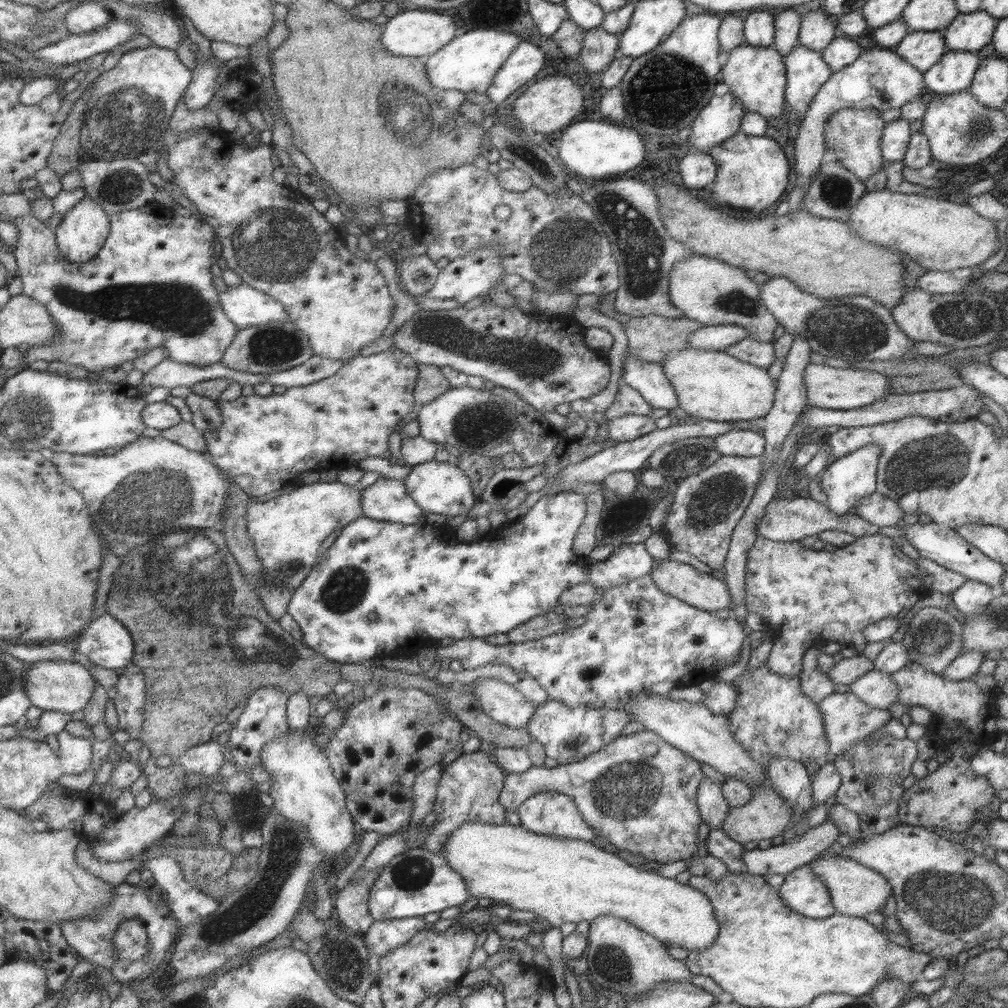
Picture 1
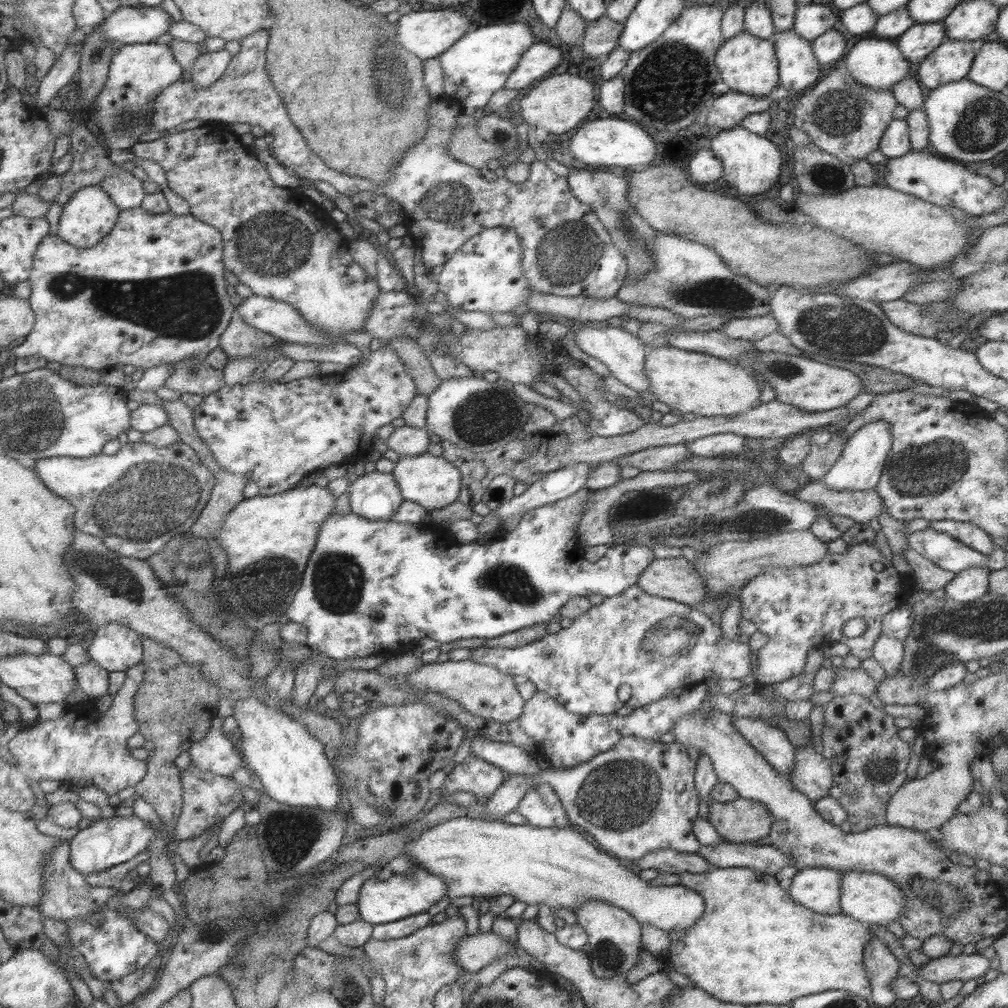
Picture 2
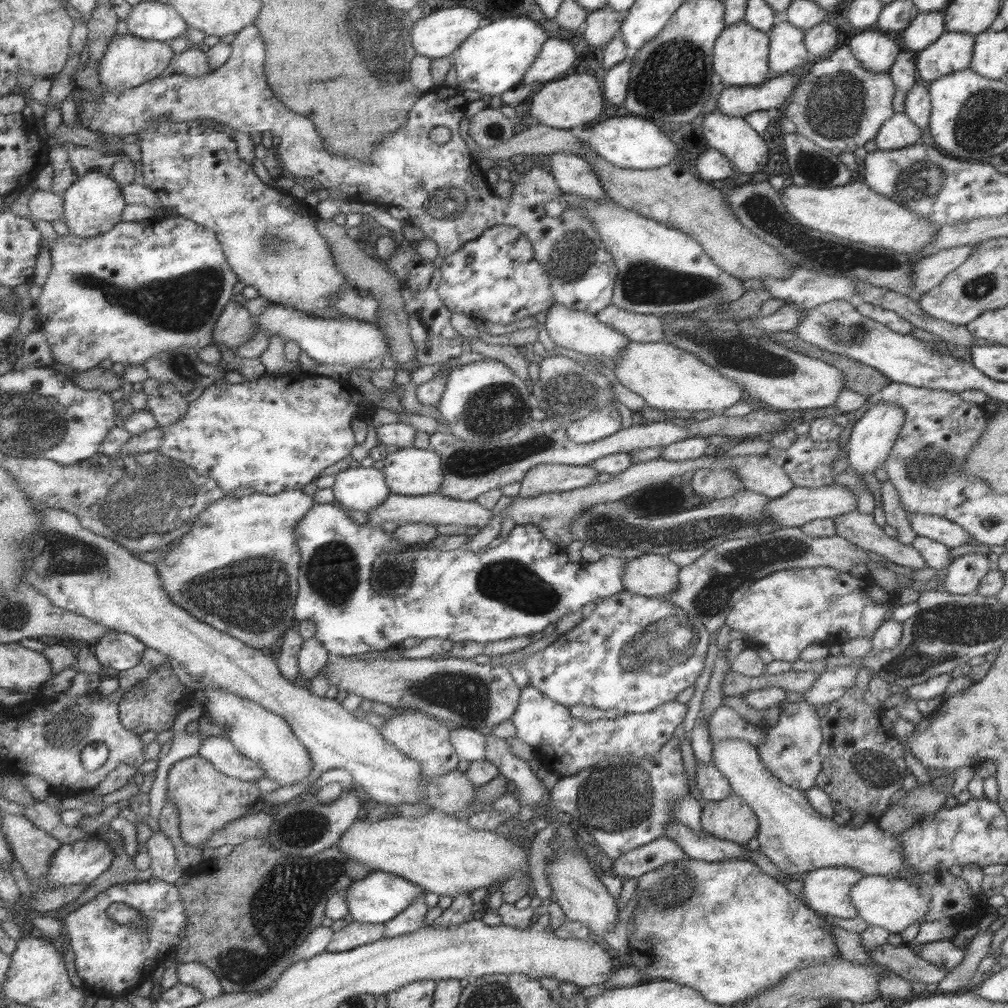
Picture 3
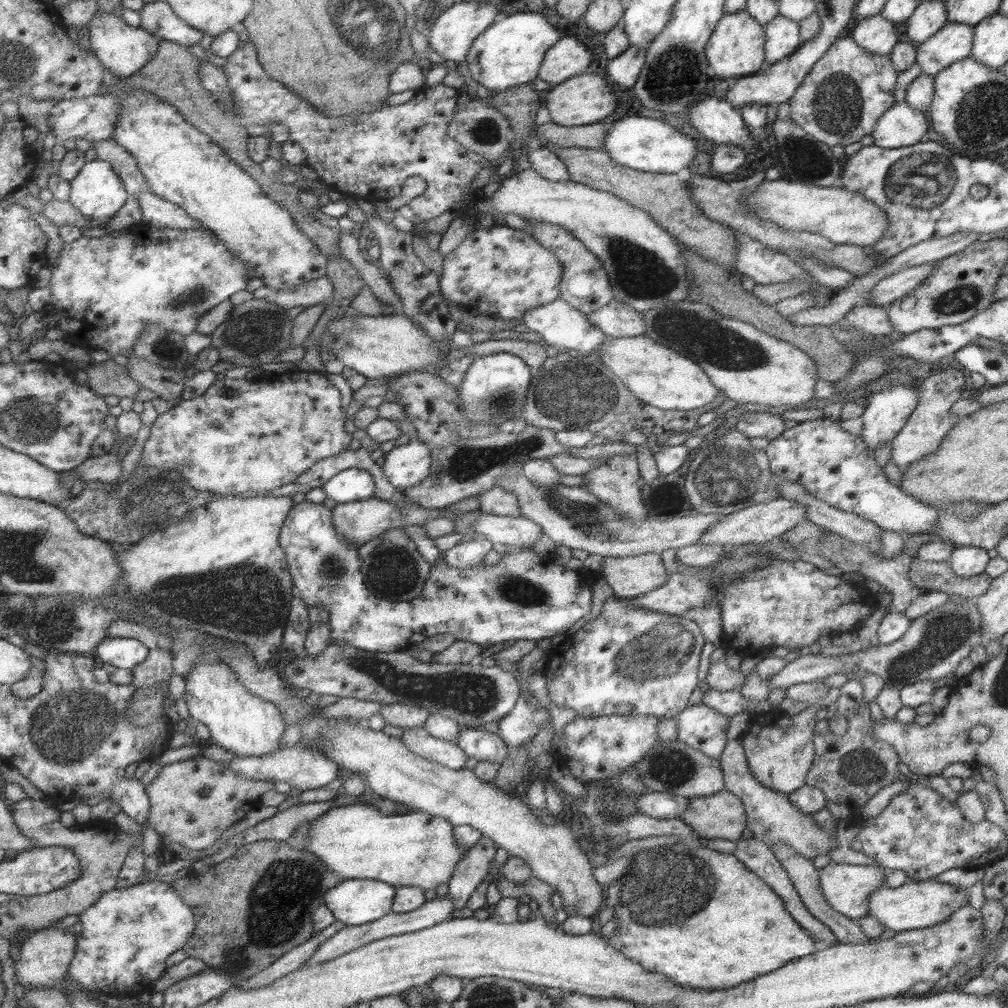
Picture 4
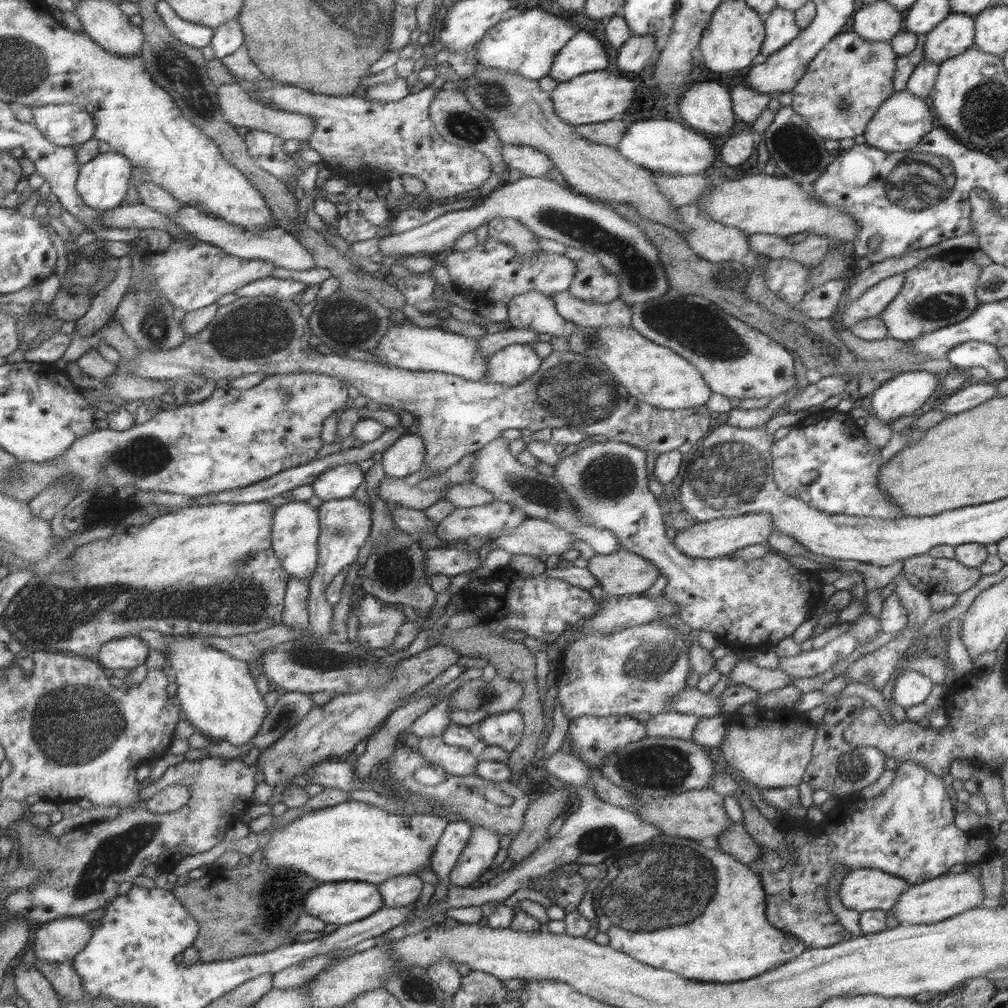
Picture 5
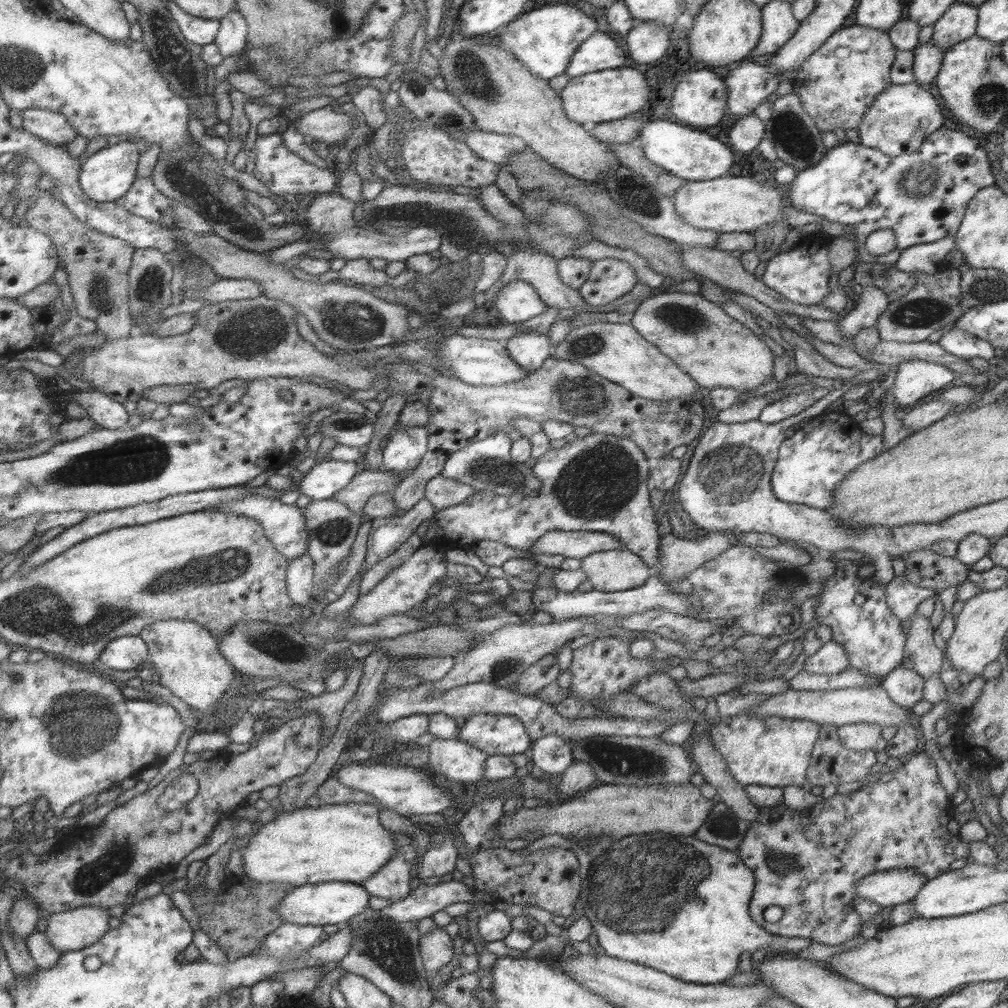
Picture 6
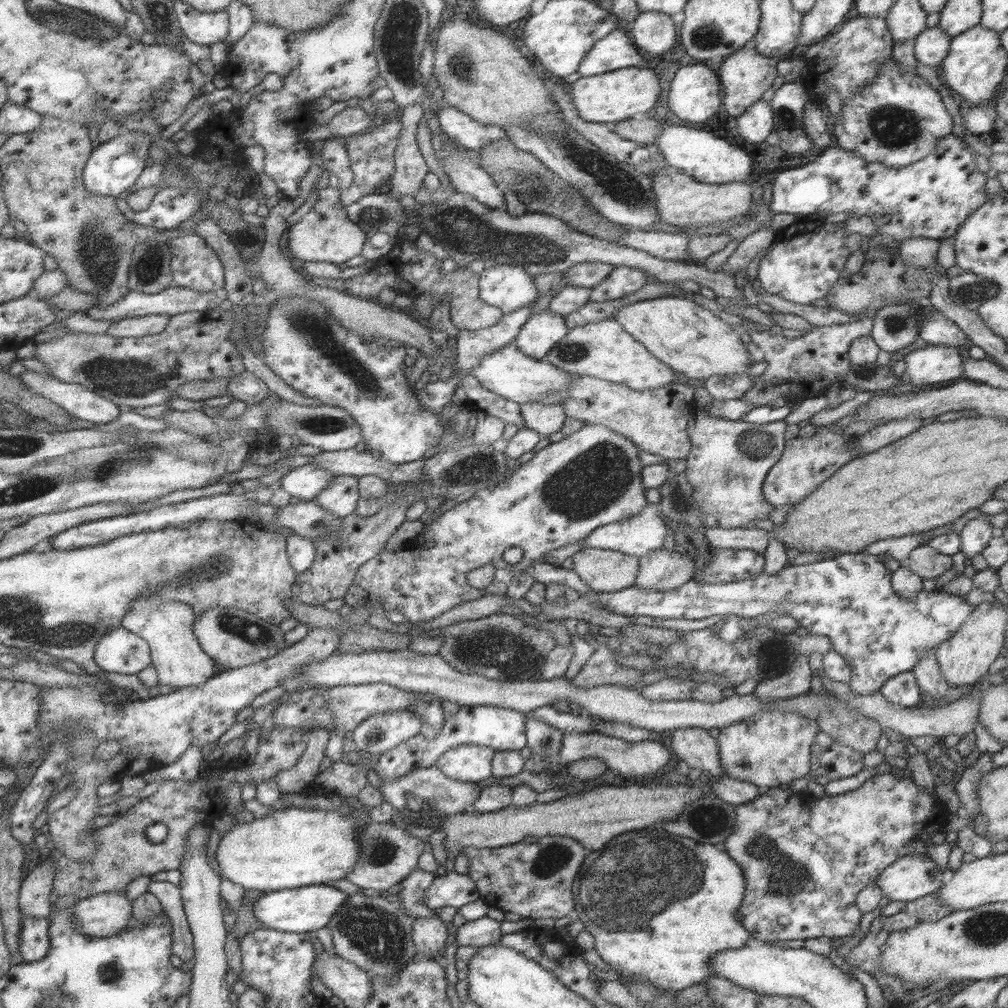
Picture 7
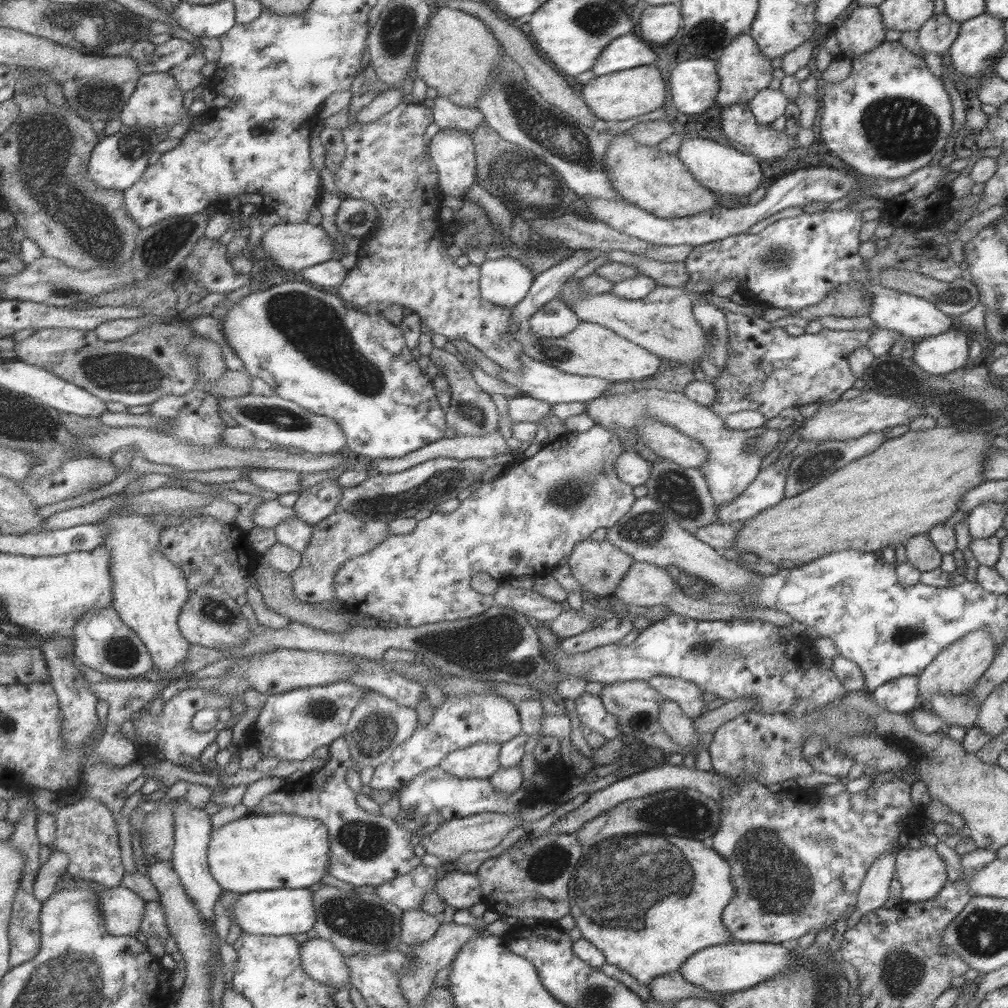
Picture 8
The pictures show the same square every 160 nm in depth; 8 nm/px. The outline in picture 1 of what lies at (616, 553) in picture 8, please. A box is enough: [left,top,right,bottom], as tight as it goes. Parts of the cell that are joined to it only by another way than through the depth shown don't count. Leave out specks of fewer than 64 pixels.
[648,559,730,613]

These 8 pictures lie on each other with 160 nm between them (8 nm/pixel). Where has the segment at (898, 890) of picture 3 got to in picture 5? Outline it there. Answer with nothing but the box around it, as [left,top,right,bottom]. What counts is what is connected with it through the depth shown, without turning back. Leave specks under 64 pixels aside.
[889,871,985,925]

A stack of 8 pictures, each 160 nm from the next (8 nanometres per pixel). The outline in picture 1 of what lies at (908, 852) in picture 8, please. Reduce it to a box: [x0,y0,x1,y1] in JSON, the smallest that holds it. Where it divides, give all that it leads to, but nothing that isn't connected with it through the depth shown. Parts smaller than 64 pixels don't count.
[778,865,835,918]

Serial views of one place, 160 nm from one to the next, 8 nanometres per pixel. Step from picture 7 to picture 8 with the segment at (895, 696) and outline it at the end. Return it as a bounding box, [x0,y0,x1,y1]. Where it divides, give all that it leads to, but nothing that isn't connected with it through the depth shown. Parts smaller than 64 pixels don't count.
[871,676,918,714]

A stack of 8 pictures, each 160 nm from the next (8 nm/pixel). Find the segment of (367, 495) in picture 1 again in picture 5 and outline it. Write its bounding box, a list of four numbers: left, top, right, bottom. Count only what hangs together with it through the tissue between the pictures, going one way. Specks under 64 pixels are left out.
[310,463,364,500]

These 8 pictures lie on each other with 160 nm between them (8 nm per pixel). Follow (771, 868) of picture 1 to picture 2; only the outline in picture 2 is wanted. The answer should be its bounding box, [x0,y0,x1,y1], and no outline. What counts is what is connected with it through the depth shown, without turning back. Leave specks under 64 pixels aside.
[696,841,792,875]

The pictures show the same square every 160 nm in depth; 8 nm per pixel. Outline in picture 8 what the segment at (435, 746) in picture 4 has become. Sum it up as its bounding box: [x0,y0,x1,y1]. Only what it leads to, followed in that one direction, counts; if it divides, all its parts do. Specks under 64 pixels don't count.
[441,742,500,778]

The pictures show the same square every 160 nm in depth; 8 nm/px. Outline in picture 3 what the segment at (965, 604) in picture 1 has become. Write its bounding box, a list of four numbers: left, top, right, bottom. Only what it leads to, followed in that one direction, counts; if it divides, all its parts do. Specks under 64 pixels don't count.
[943,553,994,594]

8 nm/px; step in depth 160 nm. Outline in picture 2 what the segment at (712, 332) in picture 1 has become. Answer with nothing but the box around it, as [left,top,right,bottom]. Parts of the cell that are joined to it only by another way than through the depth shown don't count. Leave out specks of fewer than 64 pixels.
[719,312,778,340]

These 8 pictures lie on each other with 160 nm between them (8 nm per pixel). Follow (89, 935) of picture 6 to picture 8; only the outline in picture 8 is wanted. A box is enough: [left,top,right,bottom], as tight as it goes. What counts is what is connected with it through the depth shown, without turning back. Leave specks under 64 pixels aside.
[97,884,145,938]

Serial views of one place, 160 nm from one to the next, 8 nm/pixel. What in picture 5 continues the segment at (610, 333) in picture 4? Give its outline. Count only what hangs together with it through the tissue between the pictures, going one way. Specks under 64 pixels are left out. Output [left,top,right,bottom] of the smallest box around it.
[549,291,632,329]

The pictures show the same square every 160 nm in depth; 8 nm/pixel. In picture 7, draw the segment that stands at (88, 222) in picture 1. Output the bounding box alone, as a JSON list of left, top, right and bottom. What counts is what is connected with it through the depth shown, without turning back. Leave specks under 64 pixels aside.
[82,130,149,197]

